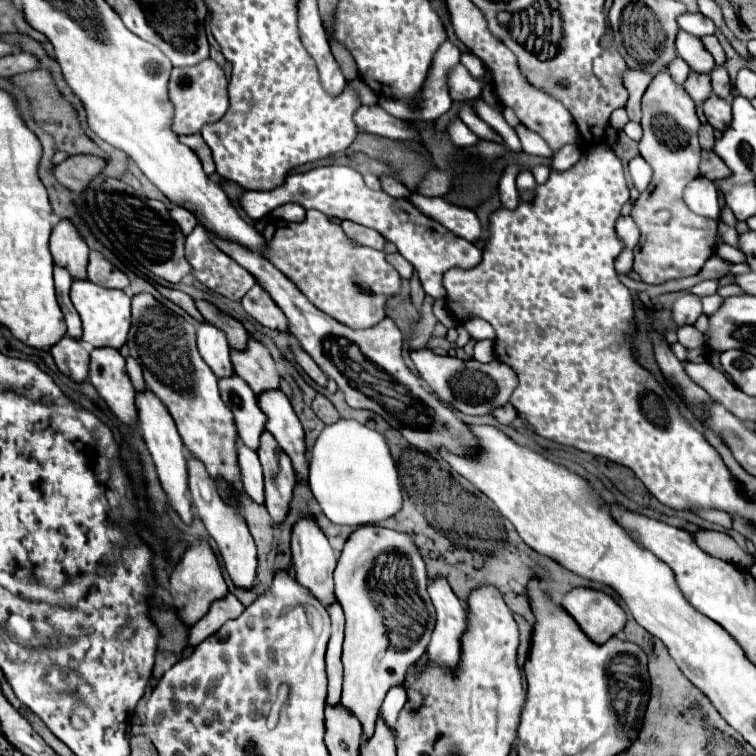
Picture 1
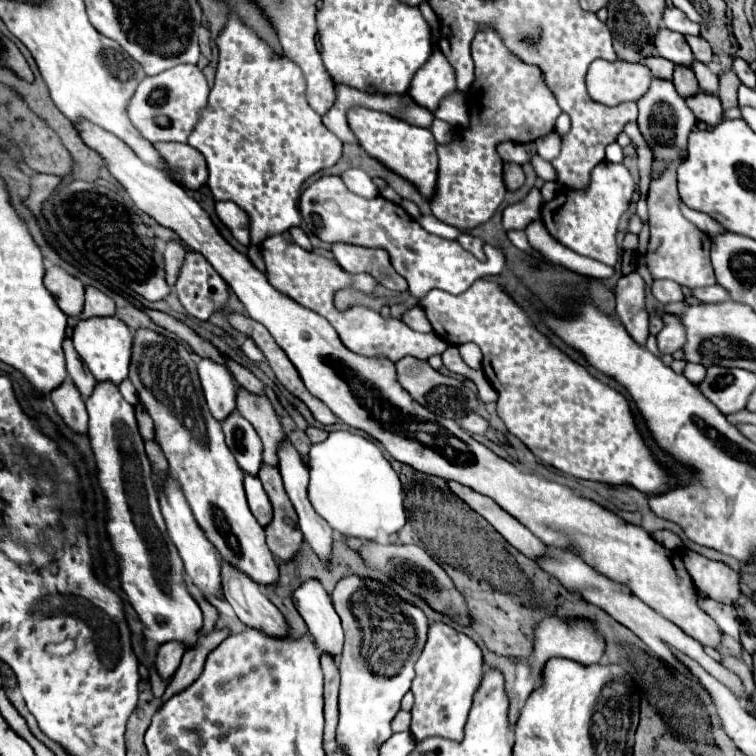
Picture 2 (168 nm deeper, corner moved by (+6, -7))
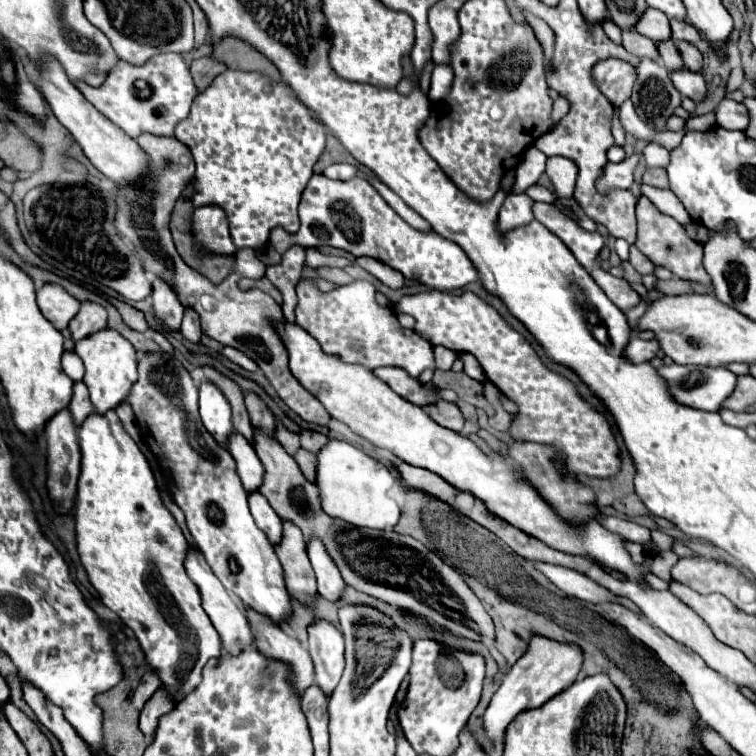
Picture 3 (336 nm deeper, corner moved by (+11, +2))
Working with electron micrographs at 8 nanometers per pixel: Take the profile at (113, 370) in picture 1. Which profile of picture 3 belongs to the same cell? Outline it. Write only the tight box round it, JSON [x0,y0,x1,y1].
[75,411,221,703]

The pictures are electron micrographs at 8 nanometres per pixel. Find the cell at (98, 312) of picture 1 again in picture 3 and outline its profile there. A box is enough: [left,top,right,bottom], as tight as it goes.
[75,329,137,415]

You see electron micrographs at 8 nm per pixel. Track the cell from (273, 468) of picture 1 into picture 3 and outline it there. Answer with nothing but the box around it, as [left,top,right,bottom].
[275,521,317,605]

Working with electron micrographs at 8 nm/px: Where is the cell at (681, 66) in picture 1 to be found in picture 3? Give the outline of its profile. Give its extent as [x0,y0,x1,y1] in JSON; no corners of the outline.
[623,31,659,59]

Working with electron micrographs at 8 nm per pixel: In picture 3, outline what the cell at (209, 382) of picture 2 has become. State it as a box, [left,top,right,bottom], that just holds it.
[199,383,233,449]

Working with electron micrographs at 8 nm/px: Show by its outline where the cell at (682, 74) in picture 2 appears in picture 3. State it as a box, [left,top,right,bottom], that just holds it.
[657,39,683,71]

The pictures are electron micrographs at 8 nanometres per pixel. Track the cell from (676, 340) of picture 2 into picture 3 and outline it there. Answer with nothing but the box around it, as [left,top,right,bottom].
[623,337,659,363]

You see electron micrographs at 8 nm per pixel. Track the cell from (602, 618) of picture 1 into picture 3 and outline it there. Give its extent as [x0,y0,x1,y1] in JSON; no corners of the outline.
[483,635,583,743]

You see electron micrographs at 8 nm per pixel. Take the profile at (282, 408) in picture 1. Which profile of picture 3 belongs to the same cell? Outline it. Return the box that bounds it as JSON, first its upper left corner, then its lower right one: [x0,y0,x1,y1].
[309,539,345,603]

